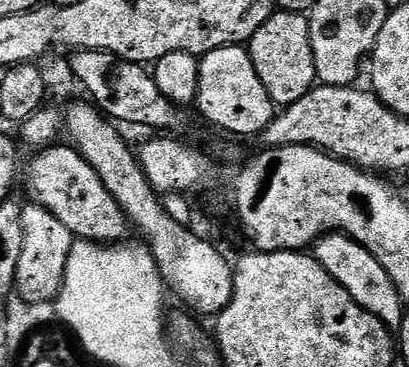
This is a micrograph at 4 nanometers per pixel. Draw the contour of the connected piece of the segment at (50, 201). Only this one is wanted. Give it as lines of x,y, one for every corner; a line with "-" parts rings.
43,147
31,161
27,193
32,202
54,215
56,222
72,233
72,238
96,243
119,243
129,233
129,222
107,194
99,178
73,149

